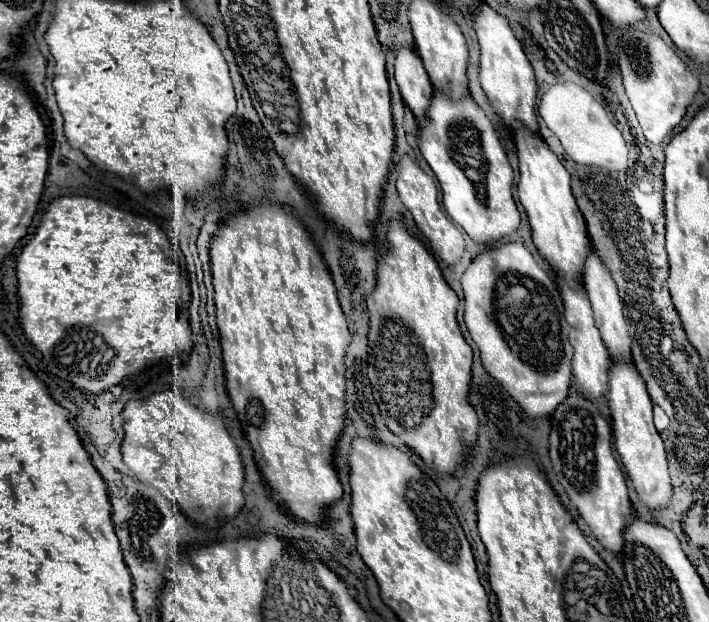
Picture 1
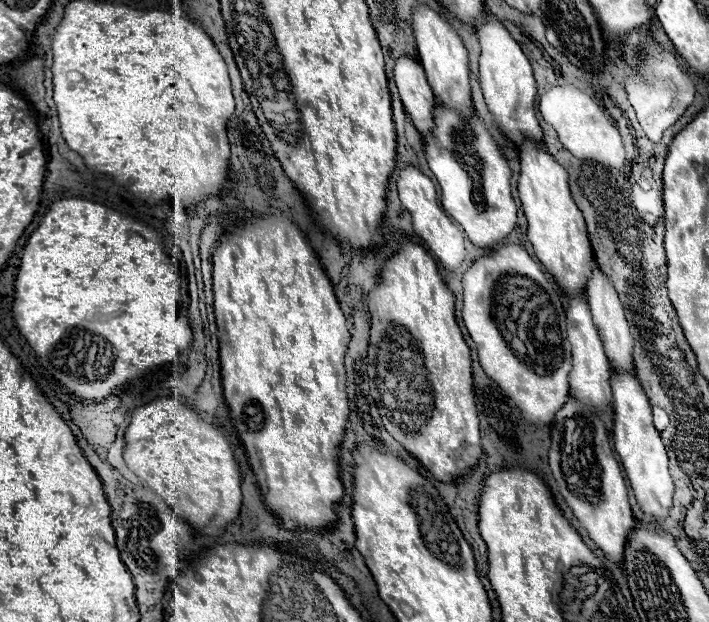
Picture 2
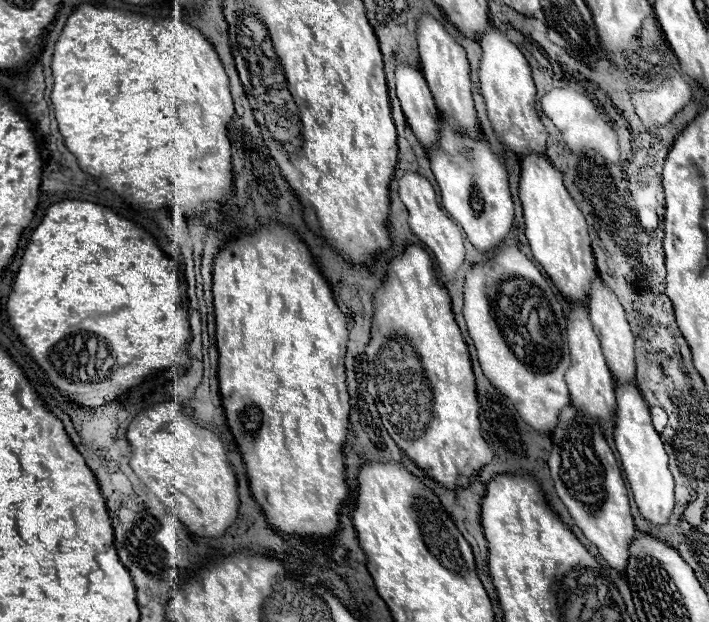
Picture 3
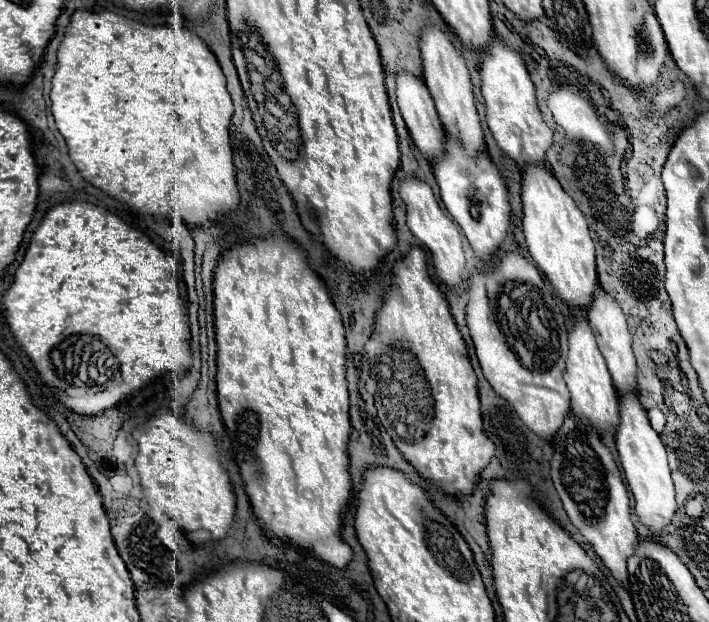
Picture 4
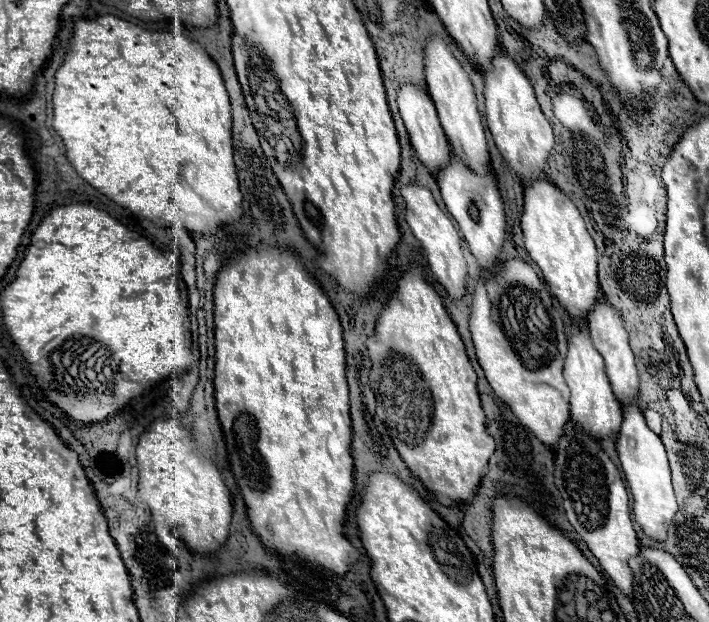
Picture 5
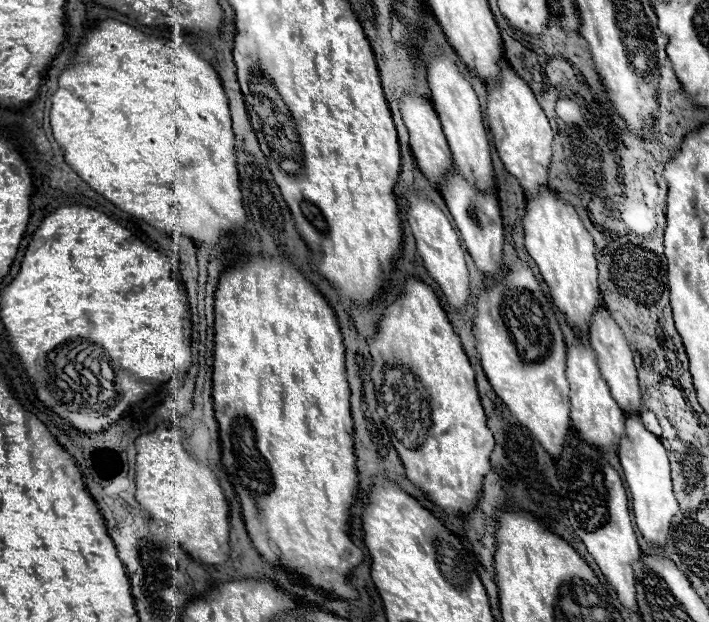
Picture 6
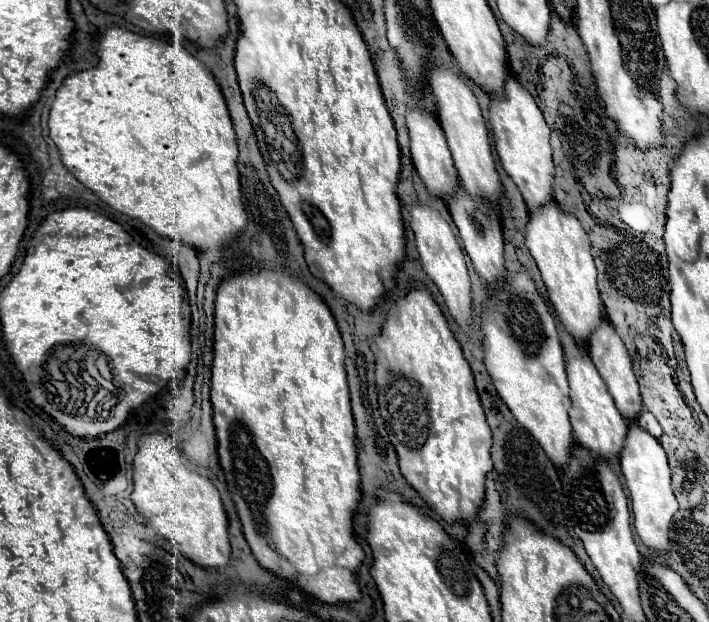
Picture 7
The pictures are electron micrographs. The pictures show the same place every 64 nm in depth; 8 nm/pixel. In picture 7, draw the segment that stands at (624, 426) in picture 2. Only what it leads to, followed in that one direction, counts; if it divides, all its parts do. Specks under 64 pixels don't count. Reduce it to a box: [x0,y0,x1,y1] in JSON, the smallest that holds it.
[620,422,678,554]

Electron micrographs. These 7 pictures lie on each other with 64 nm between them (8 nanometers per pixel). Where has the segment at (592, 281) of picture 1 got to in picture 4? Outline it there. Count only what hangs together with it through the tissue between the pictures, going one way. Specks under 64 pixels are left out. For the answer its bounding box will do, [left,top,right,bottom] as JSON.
[588,290,638,396]

